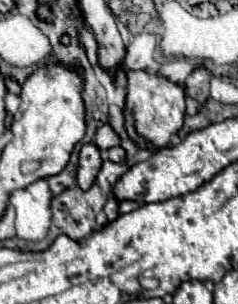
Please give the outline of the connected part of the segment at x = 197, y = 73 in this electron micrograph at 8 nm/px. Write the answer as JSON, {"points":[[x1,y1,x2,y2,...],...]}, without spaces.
{"points":[[203,67,195,69,187,77,187,81,185,81,185,93,187,93,187,97,195,99,199,103,199,107,203,107,205,101,209,99,209,81,211,81,211,75]]}

